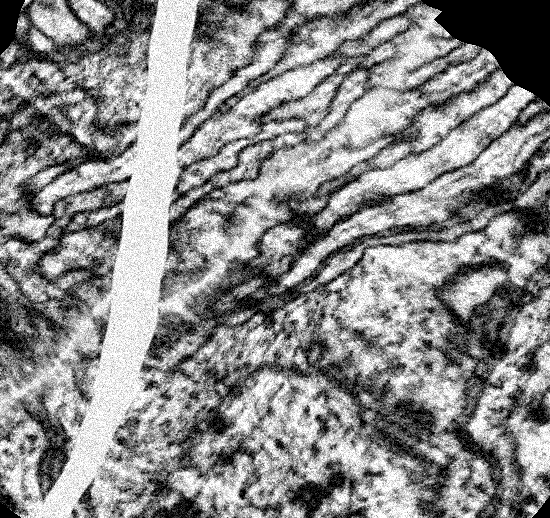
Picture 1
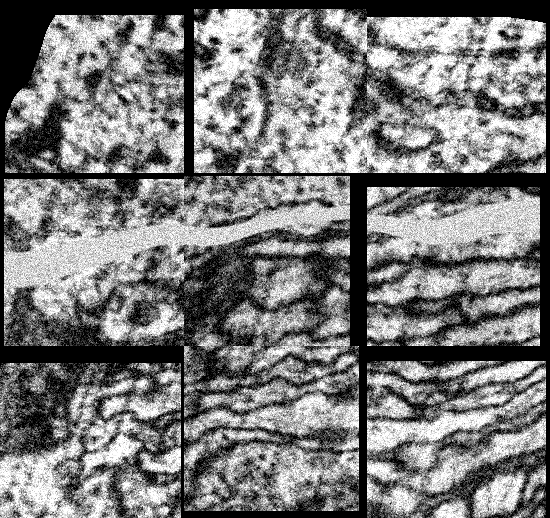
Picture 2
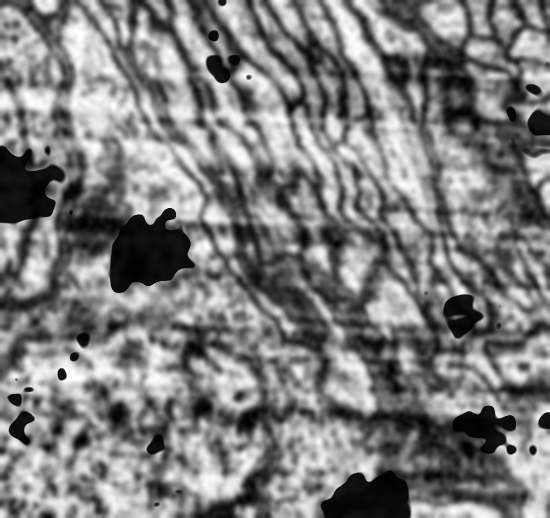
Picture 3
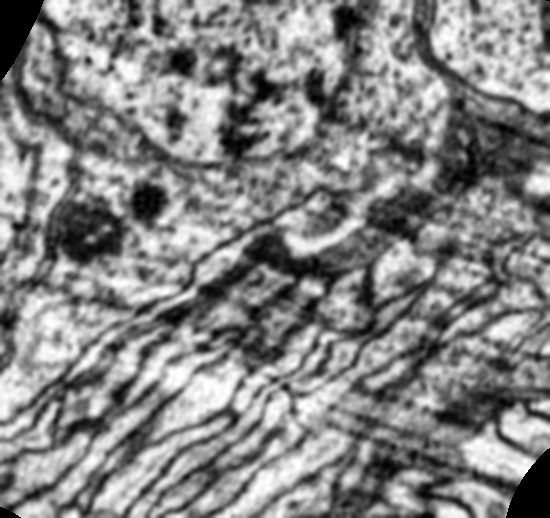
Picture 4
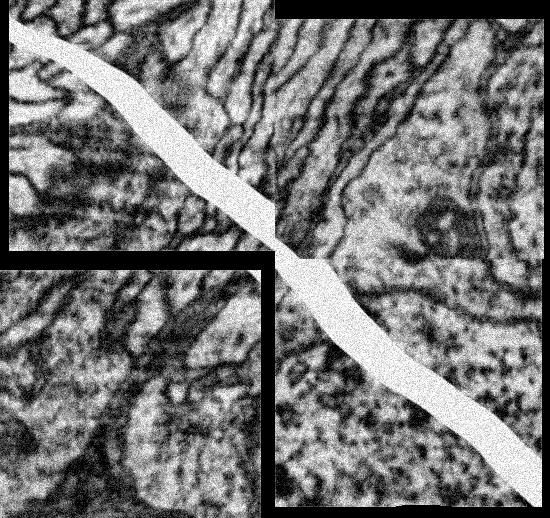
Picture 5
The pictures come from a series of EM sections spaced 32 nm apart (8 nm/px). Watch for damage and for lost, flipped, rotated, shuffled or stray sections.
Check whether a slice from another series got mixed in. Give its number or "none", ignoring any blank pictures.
none

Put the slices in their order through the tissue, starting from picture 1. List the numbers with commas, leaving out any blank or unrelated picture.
1, 2, 3, 4, 5

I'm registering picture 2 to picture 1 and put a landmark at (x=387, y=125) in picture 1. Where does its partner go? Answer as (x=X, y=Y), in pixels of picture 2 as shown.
(x=435, y=338)

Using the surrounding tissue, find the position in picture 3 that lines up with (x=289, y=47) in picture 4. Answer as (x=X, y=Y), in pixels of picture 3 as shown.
(x=209, y=450)

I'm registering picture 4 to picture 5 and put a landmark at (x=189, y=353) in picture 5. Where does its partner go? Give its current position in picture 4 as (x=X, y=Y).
(x=357, y=223)

